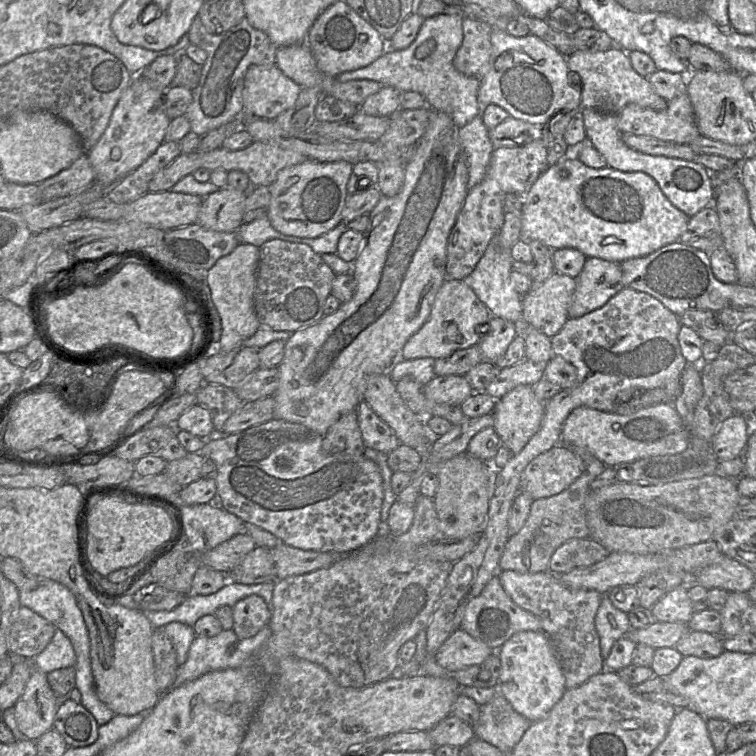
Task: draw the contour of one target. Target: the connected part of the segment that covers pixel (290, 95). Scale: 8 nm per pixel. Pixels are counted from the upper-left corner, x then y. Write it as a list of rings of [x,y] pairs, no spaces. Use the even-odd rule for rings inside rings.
[[[252,65],[244,77],[244,114],[250,118],[275,120],[295,105],[301,90],[302,87],[285,76],[276,65]]]

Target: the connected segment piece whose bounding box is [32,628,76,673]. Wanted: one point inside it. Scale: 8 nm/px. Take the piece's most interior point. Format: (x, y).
(59, 654)

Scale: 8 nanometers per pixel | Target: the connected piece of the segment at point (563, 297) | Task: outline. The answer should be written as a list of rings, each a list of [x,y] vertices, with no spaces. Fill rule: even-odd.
[[[554,272],[542,284],[532,287],[530,291],[522,296],[522,317],[530,326],[552,338],[569,319],[568,308],[575,289],[575,278]]]

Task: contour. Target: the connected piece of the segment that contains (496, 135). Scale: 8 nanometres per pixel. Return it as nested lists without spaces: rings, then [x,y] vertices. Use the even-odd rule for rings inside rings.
[[[508,117],[489,130],[489,138],[495,148],[519,147],[540,138],[541,127],[523,120]]]

